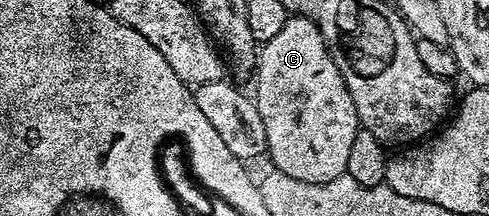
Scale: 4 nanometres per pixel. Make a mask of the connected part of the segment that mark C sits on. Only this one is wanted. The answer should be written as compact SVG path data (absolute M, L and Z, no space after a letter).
M297 16L287 17L284 29L276 35L276 40L265 43L261 47L256 67L256 82L257 78L258 94L256 93L256 101L260 116L264 120L266 149L268 151L268 158L274 161L273 169L284 176L292 176L292 180L307 182L308 184L326 184L327 182L343 177L346 173L346 165L348 164L348 152L352 149L352 140L356 140L360 123L358 121L358 113L356 112L356 104L352 104L352 96L348 92L348 88L344 84L344 80L340 76L336 64L330 59L330 53L320 36L317 26L307 20L307 18L299 18Z

